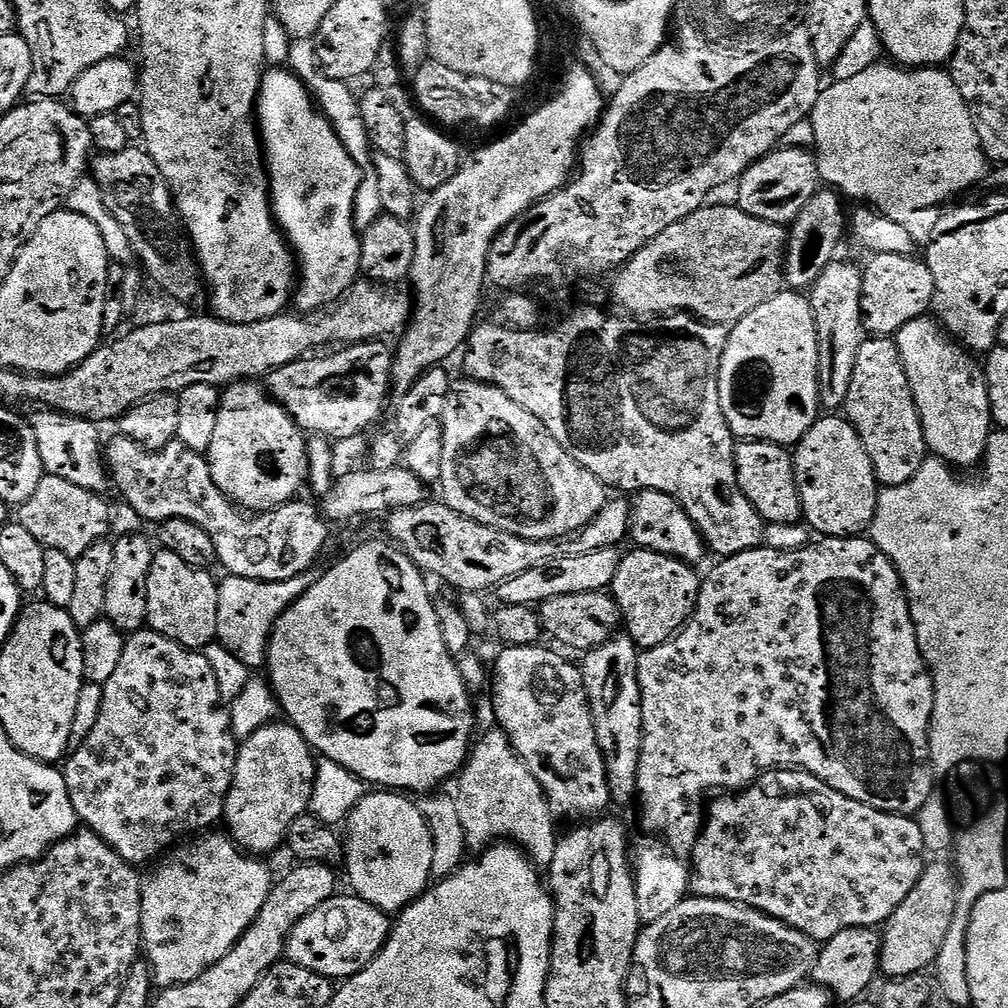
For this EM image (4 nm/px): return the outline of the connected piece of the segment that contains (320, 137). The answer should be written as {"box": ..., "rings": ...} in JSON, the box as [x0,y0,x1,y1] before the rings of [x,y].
{"box":[258,66,362,314],"rings":[[[276,66],[265,71],[260,81],[258,135],[266,153],[274,219],[298,261],[299,280],[294,292],[294,304],[304,314],[327,309],[347,295],[362,272],[361,233],[354,222],[354,202],[360,185],[360,171],[354,158],[350,158],[346,152],[346,146],[333,130],[331,122],[318,111],[307,86],[283,67]]]}

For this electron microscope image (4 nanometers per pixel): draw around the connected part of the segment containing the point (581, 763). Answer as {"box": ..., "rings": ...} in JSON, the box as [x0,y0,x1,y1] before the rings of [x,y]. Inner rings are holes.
{"box":[490,646,612,822],"rings":[[[533,646],[531,648],[514,648],[505,647],[504,653],[496,660],[496,669],[490,672],[490,699],[492,701],[493,710],[496,712],[495,723],[498,725],[499,731],[504,733],[512,748],[520,756],[525,766],[530,770],[530,774],[534,774],[534,778],[542,786],[544,797],[548,799],[548,805],[552,811],[553,817],[569,816],[570,819],[576,820],[572,822],[591,822],[597,818],[603,817],[607,808],[612,804],[612,795],[610,794],[610,786],[608,785],[608,771],[604,765],[602,758],[602,750],[598,746],[598,738],[594,730],[594,722],[592,721],[592,711],[588,705],[588,695],[584,689],[584,678],[579,667],[576,668],[572,664],[564,664],[564,660],[556,652],[551,652],[545,646]]]}

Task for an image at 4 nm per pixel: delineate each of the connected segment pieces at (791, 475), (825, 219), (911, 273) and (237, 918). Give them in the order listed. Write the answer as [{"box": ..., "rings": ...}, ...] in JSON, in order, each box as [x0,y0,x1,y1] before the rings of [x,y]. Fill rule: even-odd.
[{"box":[736,440,801,524],"rings":[[[763,440],[737,443],[736,477],[742,494],[758,515],[769,524],[795,524],[801,519],[800,491],[796,485],[796,465],[783,447]]]},{"box":[784,190,847,290],"rings":[[[818,190],[793,221],[785,245],[784,277],[792,290],[806,290],[816,283],[830,261],[837,259],[843,236],[846,236],[847,221],[841,193],[835,190]]]},{"box":[862,254,934,337],"rings":[[[902,254],[873,255],[863,269],[862,314],[865,333],[872,336],[895,337],[906,322],[921,319],[933,307],[934,278],[927,263],[916,256]]]},{"box":[140,834,274,990],"rings":[[[204,834],[191,842],[173,847],[159,861],[160,869],[149,880],[147,877],[143,885],[140,919],[142,948],[154,973],[155,987],[160,990],[190,982],[212,964],[217,964],[258,918],[266,898],[272,893],[274,875],[272,876],[271,870],[260,861],[263,859],[243,851],[240,845],[227,835],[208,835],[212,834]]]}]

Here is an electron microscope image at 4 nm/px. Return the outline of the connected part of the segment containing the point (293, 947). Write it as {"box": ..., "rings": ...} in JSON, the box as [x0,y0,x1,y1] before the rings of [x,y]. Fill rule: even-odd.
{"box":[284,895,393,982],"rings":[[[347,895],[331,896],[294,925],[284,943],[287,963],[314,970],[314,974],[327,976],[333,982],[343,982],[374,962],[376,955],[388,943],[393,921],[389,913],[374,907],[361,896]]]}

